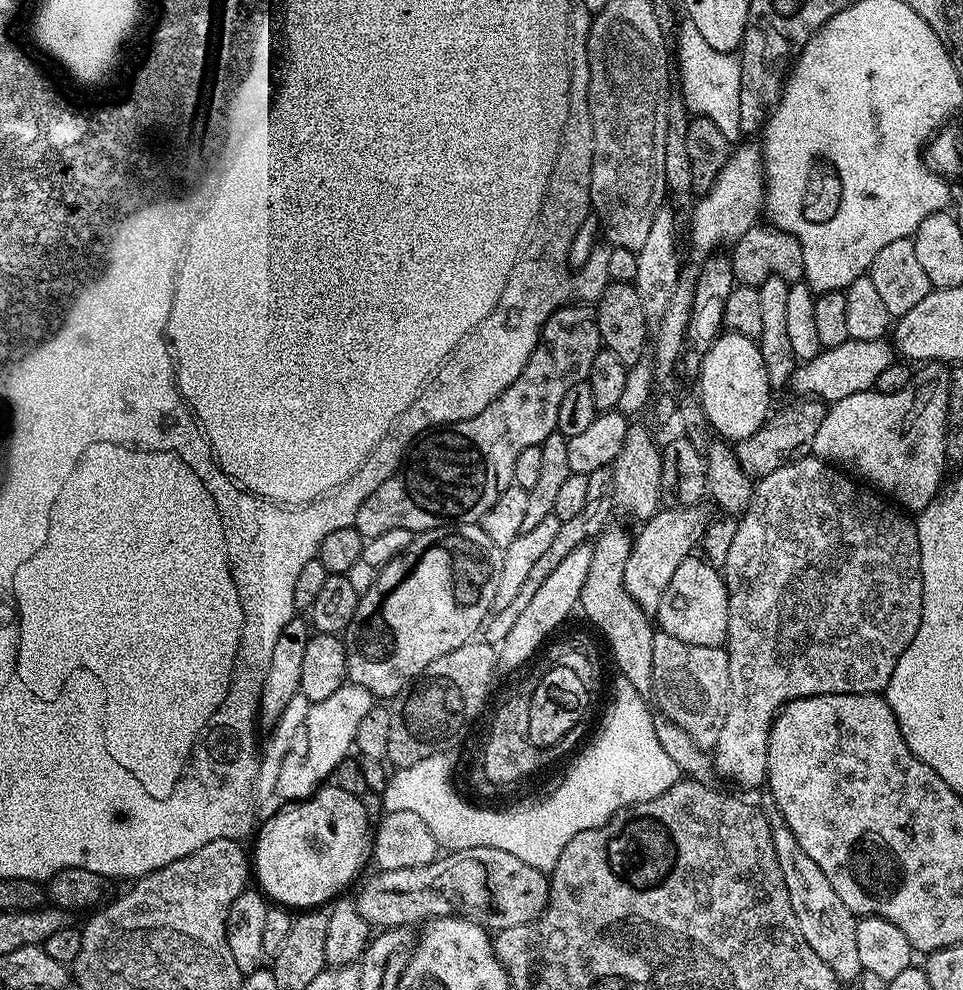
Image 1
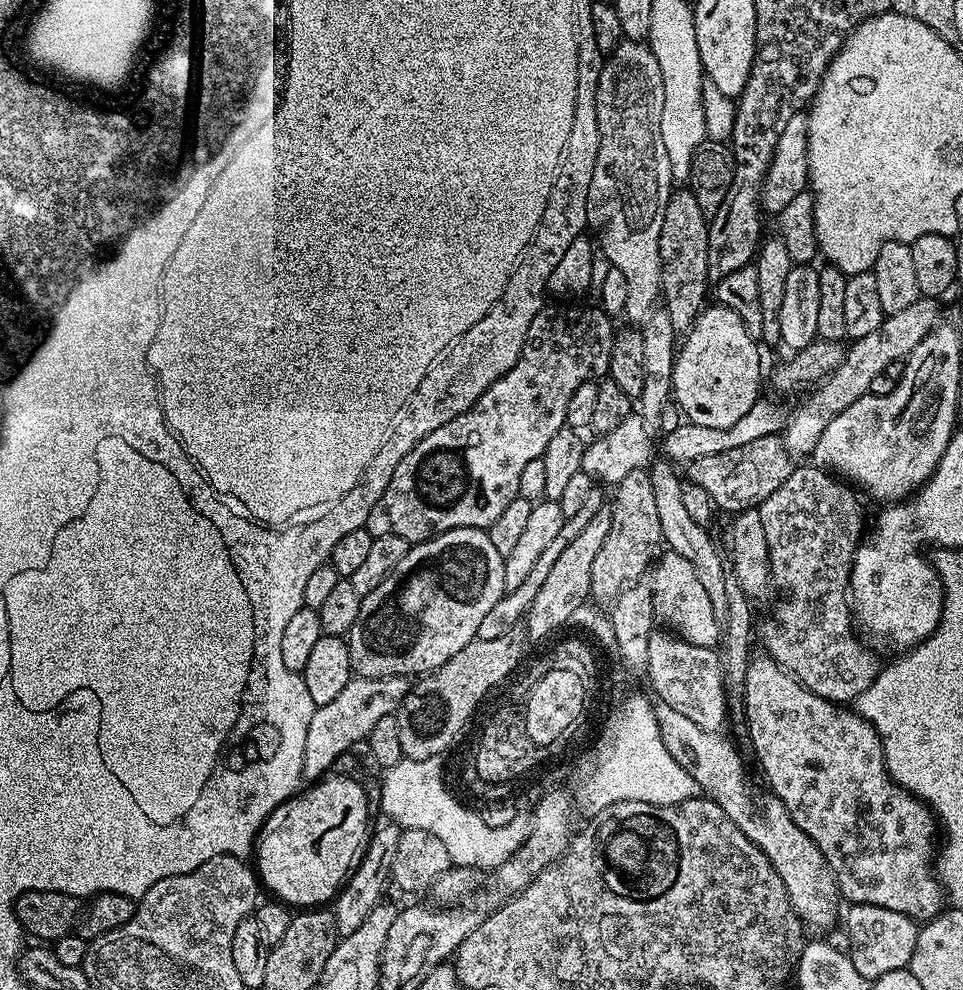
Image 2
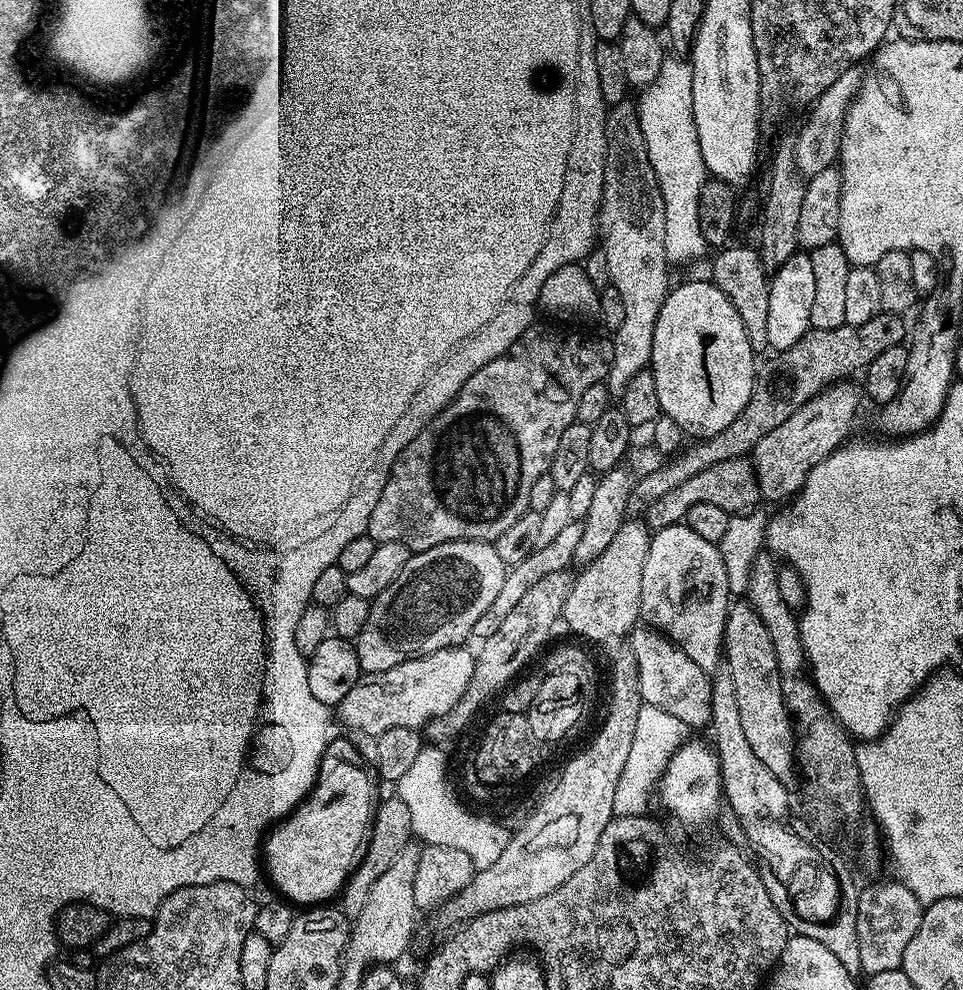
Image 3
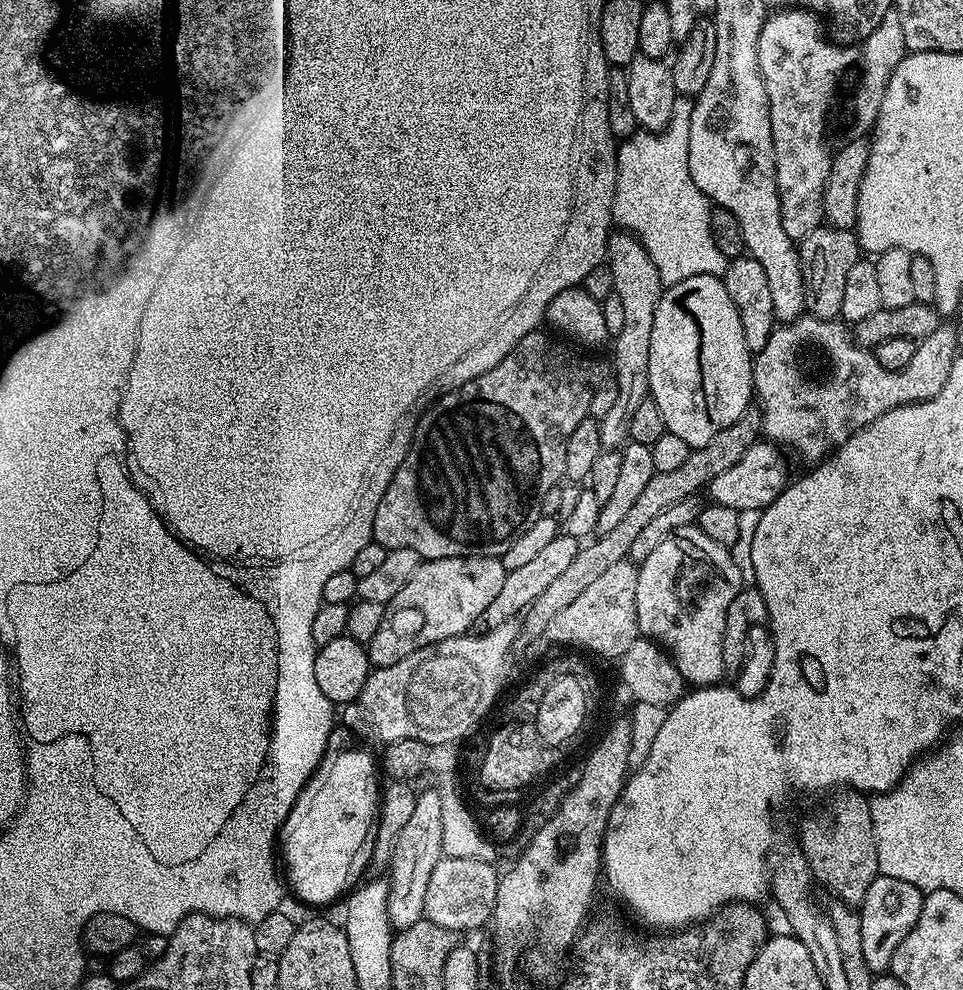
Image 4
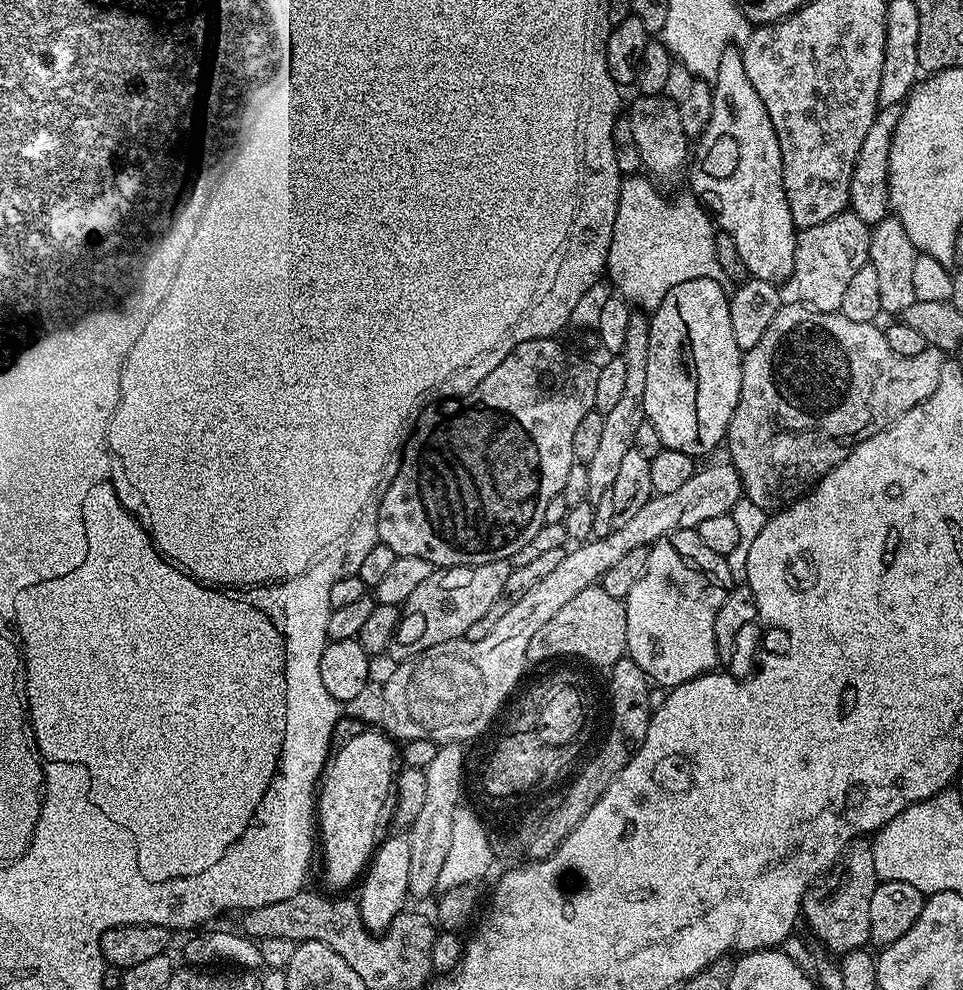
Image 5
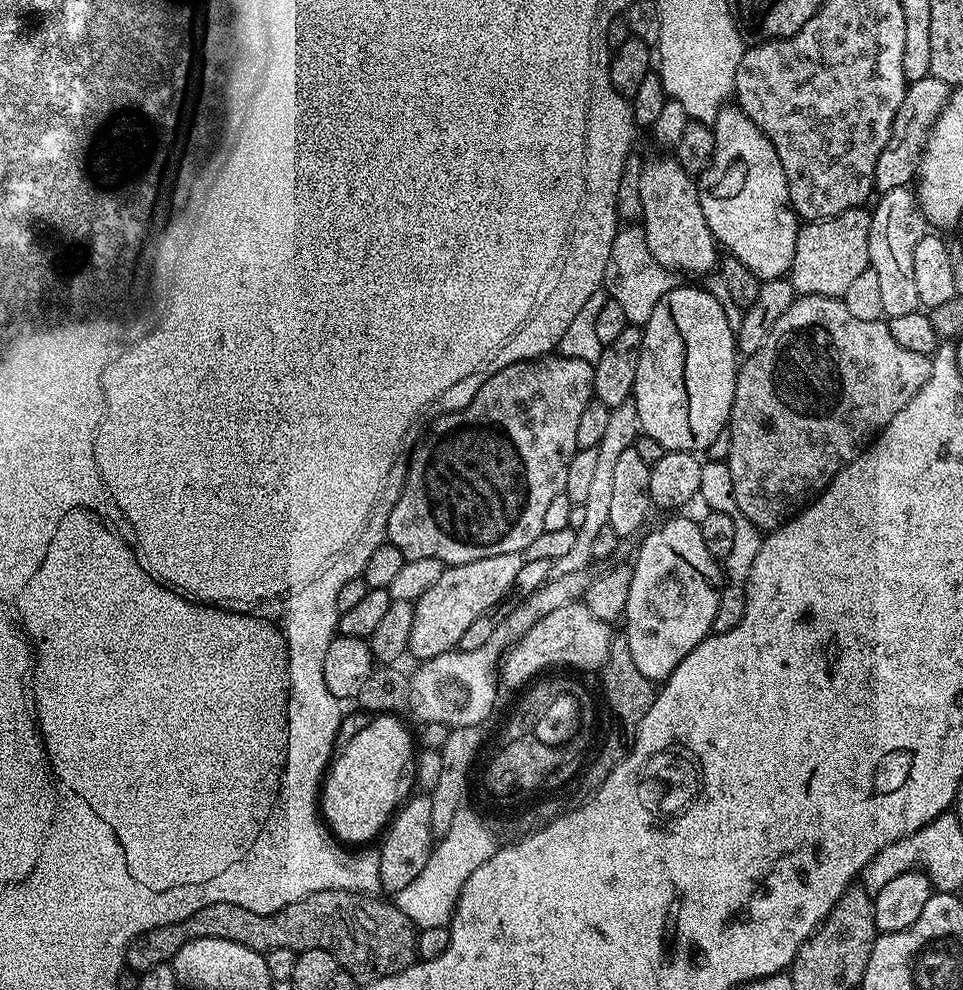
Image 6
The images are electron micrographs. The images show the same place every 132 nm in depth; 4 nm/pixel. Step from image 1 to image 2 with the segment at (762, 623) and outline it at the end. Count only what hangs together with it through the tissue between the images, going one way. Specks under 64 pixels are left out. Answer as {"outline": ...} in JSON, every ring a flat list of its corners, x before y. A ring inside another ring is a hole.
{"outline":[[793,467,790,478,786,478,786,482,758,506,760,521,766,526,772,583,775,591,784,595,776,608,776,620,766,621,761,628,759,625,758,636,764,639,763,651,785,672,791,672,799,684,809,692,844,706,854,702,862,690,876,681,882,667,875,654,847,628,848,620,850,624,854,616,850,607,852,557,862,543,864,508,855,496,857,493,847,483,823,468,807,467]]}

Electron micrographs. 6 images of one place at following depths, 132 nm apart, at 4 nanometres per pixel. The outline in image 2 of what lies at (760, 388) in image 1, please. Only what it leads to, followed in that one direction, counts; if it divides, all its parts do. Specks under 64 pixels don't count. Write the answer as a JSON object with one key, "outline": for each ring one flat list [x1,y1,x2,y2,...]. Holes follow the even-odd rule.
{"outline":[[705,307,699,313,692,328,679,341,672,375,672,394,687,423,714,426,714,430,722,430,726,426,734,426,734,422,738,422,738,418,742,418,742,414,746,414,746,410,750,410,750,406,761,399,760,352,756,349,757,341,748,333,742,318,738,318,734,310,711,307]]}

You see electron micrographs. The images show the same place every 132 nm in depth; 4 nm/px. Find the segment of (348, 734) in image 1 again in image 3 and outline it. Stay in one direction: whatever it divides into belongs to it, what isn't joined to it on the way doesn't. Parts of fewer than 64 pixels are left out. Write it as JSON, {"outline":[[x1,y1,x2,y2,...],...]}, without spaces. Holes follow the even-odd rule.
{"outline":[[453,646,434,650,434,654,407,660,390,670,361,675,360,683,354,686,354,690,350,690,350,694,346,694,346,698,342,698,338,706,339,723,341,720,345,729,364,730,367,734,376,737,382,734,382,730,394,730,394,726,406,726,420,730,423,729,423,724,431,725,433,721,455,707,468,689,476,664,473,653,468,653,466,649,467,647,464,646]]}

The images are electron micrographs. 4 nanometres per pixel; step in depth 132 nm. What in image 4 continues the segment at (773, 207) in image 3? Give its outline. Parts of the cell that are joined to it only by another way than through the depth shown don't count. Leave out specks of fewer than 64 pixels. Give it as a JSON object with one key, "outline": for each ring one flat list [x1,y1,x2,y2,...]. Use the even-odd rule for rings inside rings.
{"outline":[[801,6,788,8,785,12,773,11,764,21,762,34,758,34,758,70,762,74,770,106,770,130,774,142,776,189,782,226,793,242,804,240,815,228,821,227,824,220,824,191,834,155,833,149,828,149,828,111,832,108,832,99,840,88,844,71,858,60,855,47,845,46,835,39,827,40,823,27,825,25,817,13]]}

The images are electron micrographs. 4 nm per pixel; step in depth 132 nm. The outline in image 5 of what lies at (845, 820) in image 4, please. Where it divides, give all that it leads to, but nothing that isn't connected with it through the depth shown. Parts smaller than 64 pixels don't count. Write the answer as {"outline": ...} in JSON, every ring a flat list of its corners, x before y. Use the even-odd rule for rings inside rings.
{"outline":[[857,838,845,848,829,872,811,885,802,905,803,919,808,919,812,932,835,954,864,948,871,941,870,898,874,898,877,886,874,870,874,854,867,839]]}

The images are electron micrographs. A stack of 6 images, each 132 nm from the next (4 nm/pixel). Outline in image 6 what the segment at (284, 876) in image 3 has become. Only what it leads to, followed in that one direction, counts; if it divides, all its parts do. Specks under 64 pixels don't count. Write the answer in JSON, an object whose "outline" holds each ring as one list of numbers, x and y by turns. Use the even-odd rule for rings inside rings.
{"outline":[[380,714,369,719,366,730,361,730,345,748,335,753,322,781,318,801,322,819,332,835,345,845,364,846,367,840,375,841,401,803,400,779,407,768,409,771,414,756,414,736,399,719,396,714]]}

